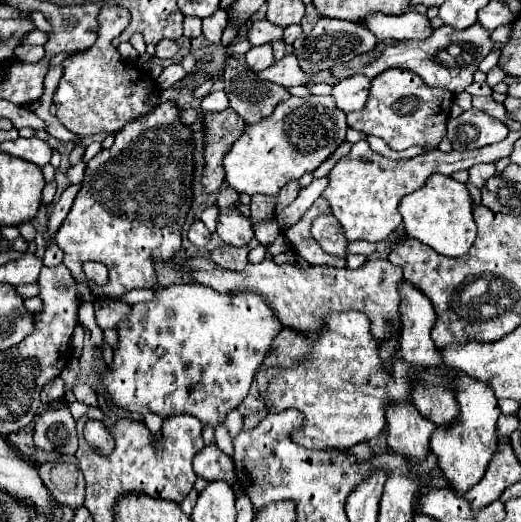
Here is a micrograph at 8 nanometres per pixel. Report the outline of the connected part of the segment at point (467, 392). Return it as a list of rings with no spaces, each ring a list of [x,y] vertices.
[[[456,373],[454,377],[454,393],[460,413],[452,425],[434,429],[430,449],[438,455],[438,469],[448,477],[452,487],[458,493],[466,493],[472,485],[476,485],[482,479],[494,455],[494,449],[498,445],[496,419],[500,417],[500,409],[492,393],[492,387],[480,385],[480,381],[472,381],[462,373]]]

